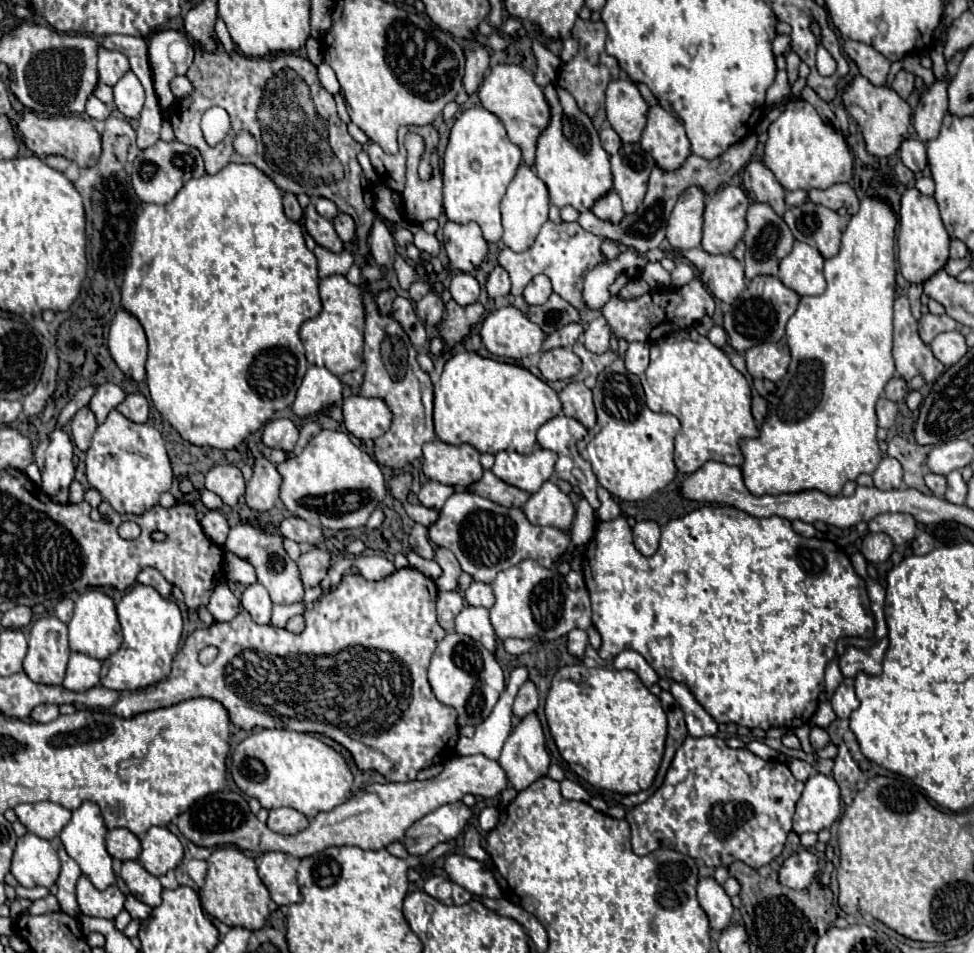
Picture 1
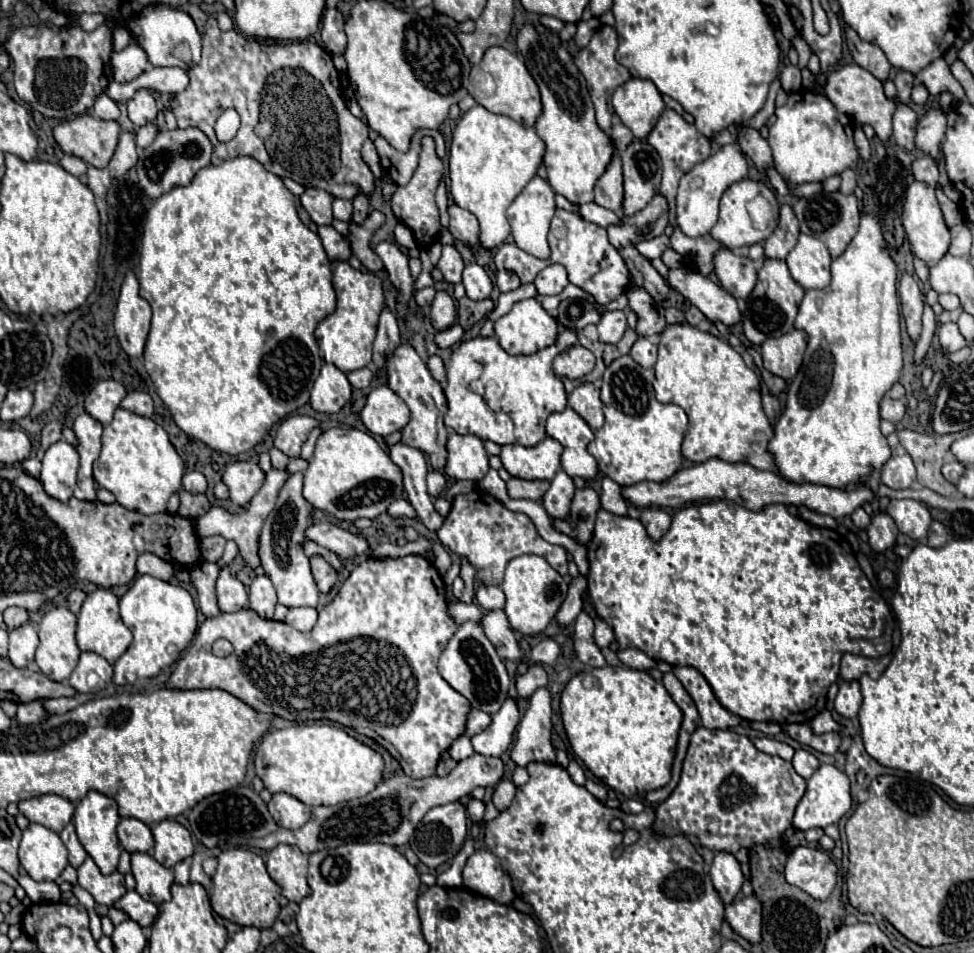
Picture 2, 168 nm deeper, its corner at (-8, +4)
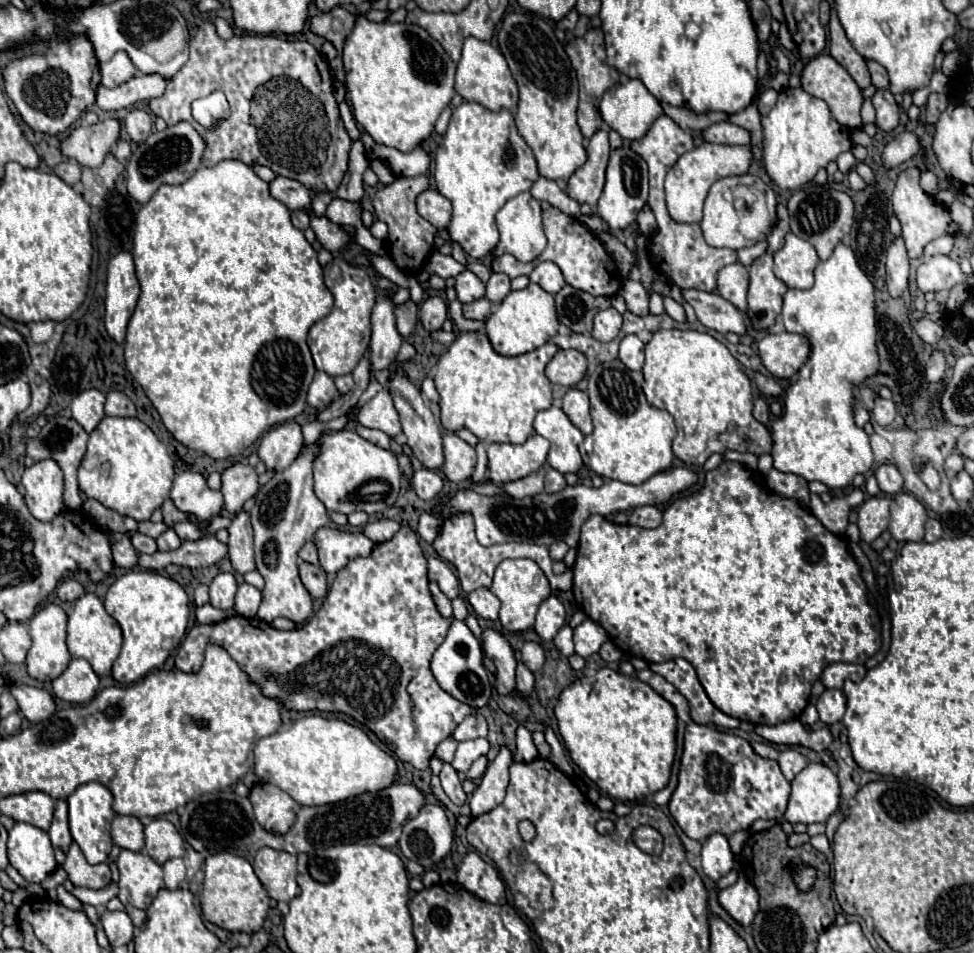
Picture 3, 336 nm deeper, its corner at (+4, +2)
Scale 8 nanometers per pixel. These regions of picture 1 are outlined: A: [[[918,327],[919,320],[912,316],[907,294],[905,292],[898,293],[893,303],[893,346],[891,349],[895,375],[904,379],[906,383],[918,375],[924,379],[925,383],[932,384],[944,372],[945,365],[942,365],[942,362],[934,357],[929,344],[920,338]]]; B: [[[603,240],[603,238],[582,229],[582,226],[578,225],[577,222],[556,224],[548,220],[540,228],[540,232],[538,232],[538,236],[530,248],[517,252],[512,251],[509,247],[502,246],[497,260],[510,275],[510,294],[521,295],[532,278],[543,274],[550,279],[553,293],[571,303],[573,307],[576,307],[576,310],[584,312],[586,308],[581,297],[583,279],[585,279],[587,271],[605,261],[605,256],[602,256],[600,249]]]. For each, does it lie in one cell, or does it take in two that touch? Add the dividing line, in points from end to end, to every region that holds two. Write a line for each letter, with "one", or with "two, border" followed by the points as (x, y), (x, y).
A: one
B: one

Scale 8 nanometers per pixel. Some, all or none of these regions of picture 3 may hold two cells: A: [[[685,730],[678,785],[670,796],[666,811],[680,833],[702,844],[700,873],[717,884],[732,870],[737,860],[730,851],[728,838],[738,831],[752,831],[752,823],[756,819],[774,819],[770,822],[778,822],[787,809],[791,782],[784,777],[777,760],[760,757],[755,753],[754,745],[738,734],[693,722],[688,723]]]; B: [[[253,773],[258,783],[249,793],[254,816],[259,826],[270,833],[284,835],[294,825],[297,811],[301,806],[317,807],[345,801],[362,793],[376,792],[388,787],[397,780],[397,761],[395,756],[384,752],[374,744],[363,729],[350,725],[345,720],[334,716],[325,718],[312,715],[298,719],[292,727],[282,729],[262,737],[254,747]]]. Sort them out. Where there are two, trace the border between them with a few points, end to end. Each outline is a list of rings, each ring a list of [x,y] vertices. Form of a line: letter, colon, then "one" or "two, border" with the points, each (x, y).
A: two, border (727, 838), (723, 834), (714, 833), (702, 844)
B: two, border (258, 782), (270, 782), (287, 792), (301, 805)

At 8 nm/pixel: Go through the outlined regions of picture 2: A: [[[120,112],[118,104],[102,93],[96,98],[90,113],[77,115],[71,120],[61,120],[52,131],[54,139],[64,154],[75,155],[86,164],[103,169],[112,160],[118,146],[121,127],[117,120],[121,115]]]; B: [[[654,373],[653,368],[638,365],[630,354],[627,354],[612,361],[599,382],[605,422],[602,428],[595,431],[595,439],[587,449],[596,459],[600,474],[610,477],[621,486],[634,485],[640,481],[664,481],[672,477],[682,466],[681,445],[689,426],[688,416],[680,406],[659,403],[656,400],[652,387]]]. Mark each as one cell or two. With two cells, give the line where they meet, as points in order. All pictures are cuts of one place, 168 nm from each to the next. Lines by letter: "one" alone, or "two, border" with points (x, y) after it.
A: two, border (91, 111), (94, 115), (105, 120), (116, 120)
B: one

